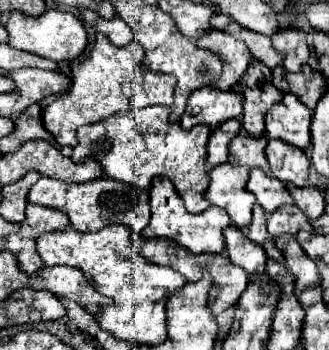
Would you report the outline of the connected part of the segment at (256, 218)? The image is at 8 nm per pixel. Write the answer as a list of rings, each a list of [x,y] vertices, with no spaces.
[[[258,204],[254,206],[254,216],[252,216],[252,222],[248,226],[248,238],[252,242],[260,244],[268,258],[272,258],[276,262],[282,262],[282,252],[274,246],[274,238],[266,230],[266,214],[264,214],[264,210],[260,210]]]

